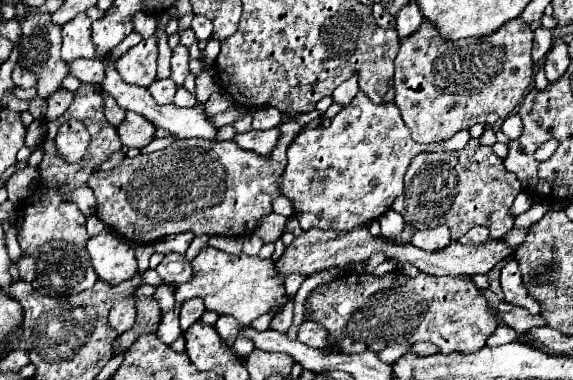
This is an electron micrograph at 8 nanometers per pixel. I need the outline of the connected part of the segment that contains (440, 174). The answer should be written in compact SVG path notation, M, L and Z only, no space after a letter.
M473 138L462 150L418 154L410 162L408 172L404 176L404 194L394 200L392 210L402 214L404 222L412 224L416 228L420 228L424 224L426 226L446 224L452 232L452 240L458 240L460 236L464 236L472 226L486 226L490 230L492 238L496 238L496 236L502 238L508 230L512 230L514 218L508 214L508 208L520 192L522 192L522 186L520 186L518 178L502 166L502 160L490 148L482 148L479 139Z

